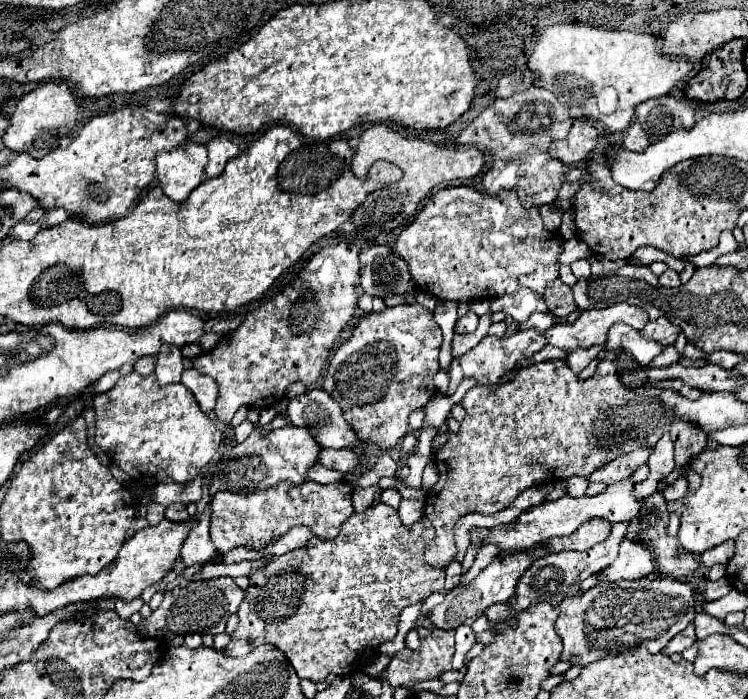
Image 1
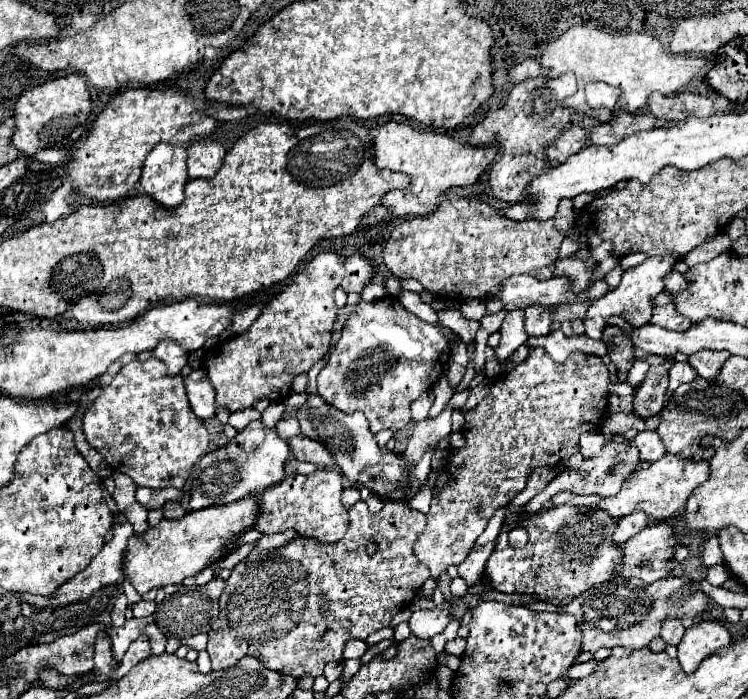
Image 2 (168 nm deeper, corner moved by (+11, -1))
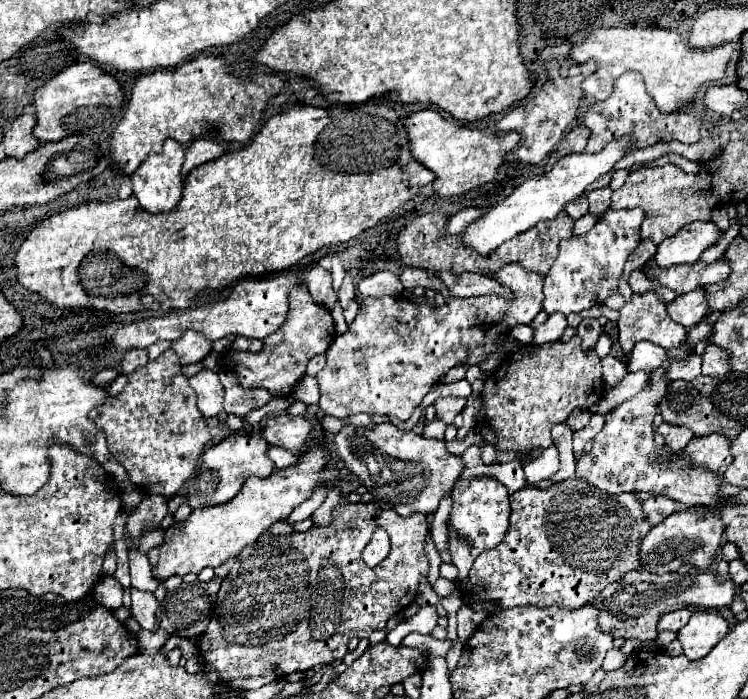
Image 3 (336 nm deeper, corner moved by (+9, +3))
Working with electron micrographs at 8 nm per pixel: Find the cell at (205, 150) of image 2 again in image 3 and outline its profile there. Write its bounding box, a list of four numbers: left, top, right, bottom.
[182,140,224,176]

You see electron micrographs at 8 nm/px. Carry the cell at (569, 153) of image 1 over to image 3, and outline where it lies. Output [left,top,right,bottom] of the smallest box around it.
[556,126,590,156]

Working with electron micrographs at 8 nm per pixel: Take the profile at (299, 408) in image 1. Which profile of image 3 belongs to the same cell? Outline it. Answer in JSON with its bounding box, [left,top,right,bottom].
[332,424,464,516]

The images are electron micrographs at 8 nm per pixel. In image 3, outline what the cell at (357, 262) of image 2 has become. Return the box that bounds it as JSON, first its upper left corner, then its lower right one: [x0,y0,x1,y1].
[340,270,354,308]

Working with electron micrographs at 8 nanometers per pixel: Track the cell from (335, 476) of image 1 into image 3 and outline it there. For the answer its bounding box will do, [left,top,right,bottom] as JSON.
[268,448,300,468]

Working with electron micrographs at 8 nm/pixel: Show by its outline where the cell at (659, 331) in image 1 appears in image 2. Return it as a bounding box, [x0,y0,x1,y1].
[652,304,692,330]

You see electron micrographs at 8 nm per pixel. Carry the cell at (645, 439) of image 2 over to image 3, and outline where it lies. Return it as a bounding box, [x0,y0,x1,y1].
[656,422,694,452]

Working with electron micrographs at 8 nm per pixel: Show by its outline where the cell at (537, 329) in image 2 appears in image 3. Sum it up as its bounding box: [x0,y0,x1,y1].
[542,208,644,316]

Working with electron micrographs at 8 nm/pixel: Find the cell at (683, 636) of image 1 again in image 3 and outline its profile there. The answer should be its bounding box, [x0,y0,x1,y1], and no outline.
[658,608,692,632]

